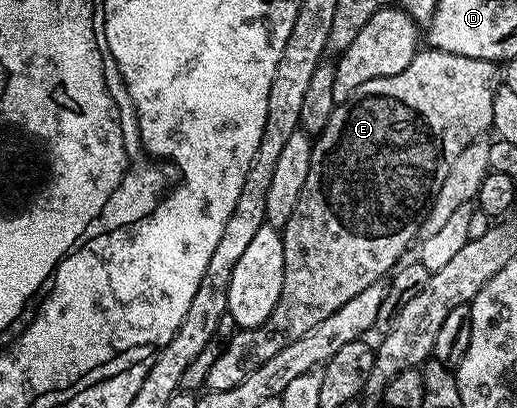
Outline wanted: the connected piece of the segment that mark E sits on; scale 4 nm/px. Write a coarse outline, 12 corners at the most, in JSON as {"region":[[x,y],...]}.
{"region":[[422,48],[313,139],[236,388],[407,257],[495,63]]}

